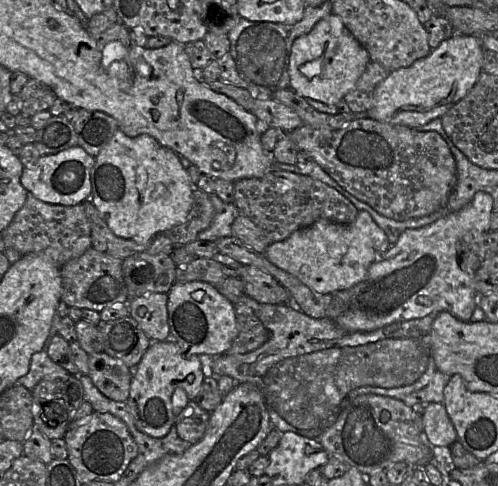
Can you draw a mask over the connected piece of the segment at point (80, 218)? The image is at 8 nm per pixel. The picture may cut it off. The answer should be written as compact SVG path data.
M30 193L27 194L23 207L1 235L6 248L14 249L22 256L43 253L60 265L80 257L92 247L91 226L84 204L74 206L48 204Z

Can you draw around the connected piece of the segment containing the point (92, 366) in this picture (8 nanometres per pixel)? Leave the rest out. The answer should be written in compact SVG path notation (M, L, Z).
M105 352L96 353L89 356L88 367L88 375L104 396L115 401L128 400L133 370L123 361Z

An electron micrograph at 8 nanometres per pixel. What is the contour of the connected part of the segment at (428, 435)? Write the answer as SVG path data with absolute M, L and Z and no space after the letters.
M442 403L426 404L422 418L422 437L433 448L448 449L457 441L456 430Z

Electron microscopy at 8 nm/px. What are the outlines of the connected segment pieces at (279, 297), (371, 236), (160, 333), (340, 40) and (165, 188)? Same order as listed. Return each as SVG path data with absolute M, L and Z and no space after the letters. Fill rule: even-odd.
M243 266L241 277L247 296L259 304L288 304L288 291L269 273L255 267Z
M359 211L351 224L338 224L320 219L296 230L287 239L271 243L264 252L278 268L296 277L311 290L333 294L365 280L368 269L390 247L385 232L365 211Z
M150 293L129 299L131 316L152 341L165 341L170 338L166 293Z
M333 13L317 22L312 30L294 40L289 57L290 88L300 96L337 104L351 91L370 62L367 50Z
M116 130L95 157L89 198L116 236L146 244L186 221L193 204L195 186L180 157L183 156L161 145L150 135L129 137L122 130Z

